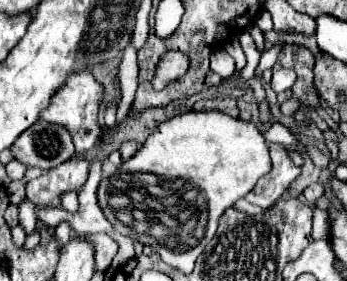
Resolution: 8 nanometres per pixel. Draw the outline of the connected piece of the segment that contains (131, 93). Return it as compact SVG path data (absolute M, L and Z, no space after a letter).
M131 36L130 44L123 51L118 72L122 90L122 97L116 115L118 122L121 122L121 115L127 114L138 88L137 52L132 44Z

